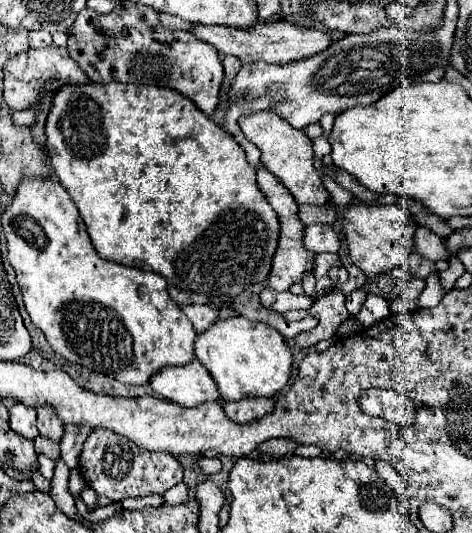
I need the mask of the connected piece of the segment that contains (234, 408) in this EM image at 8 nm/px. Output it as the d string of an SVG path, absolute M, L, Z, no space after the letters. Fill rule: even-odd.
M243 398L237 402L225 402L223 408L225 408L225 416L231 418L233 422L247 424L273 412L275 400L273 398Z

